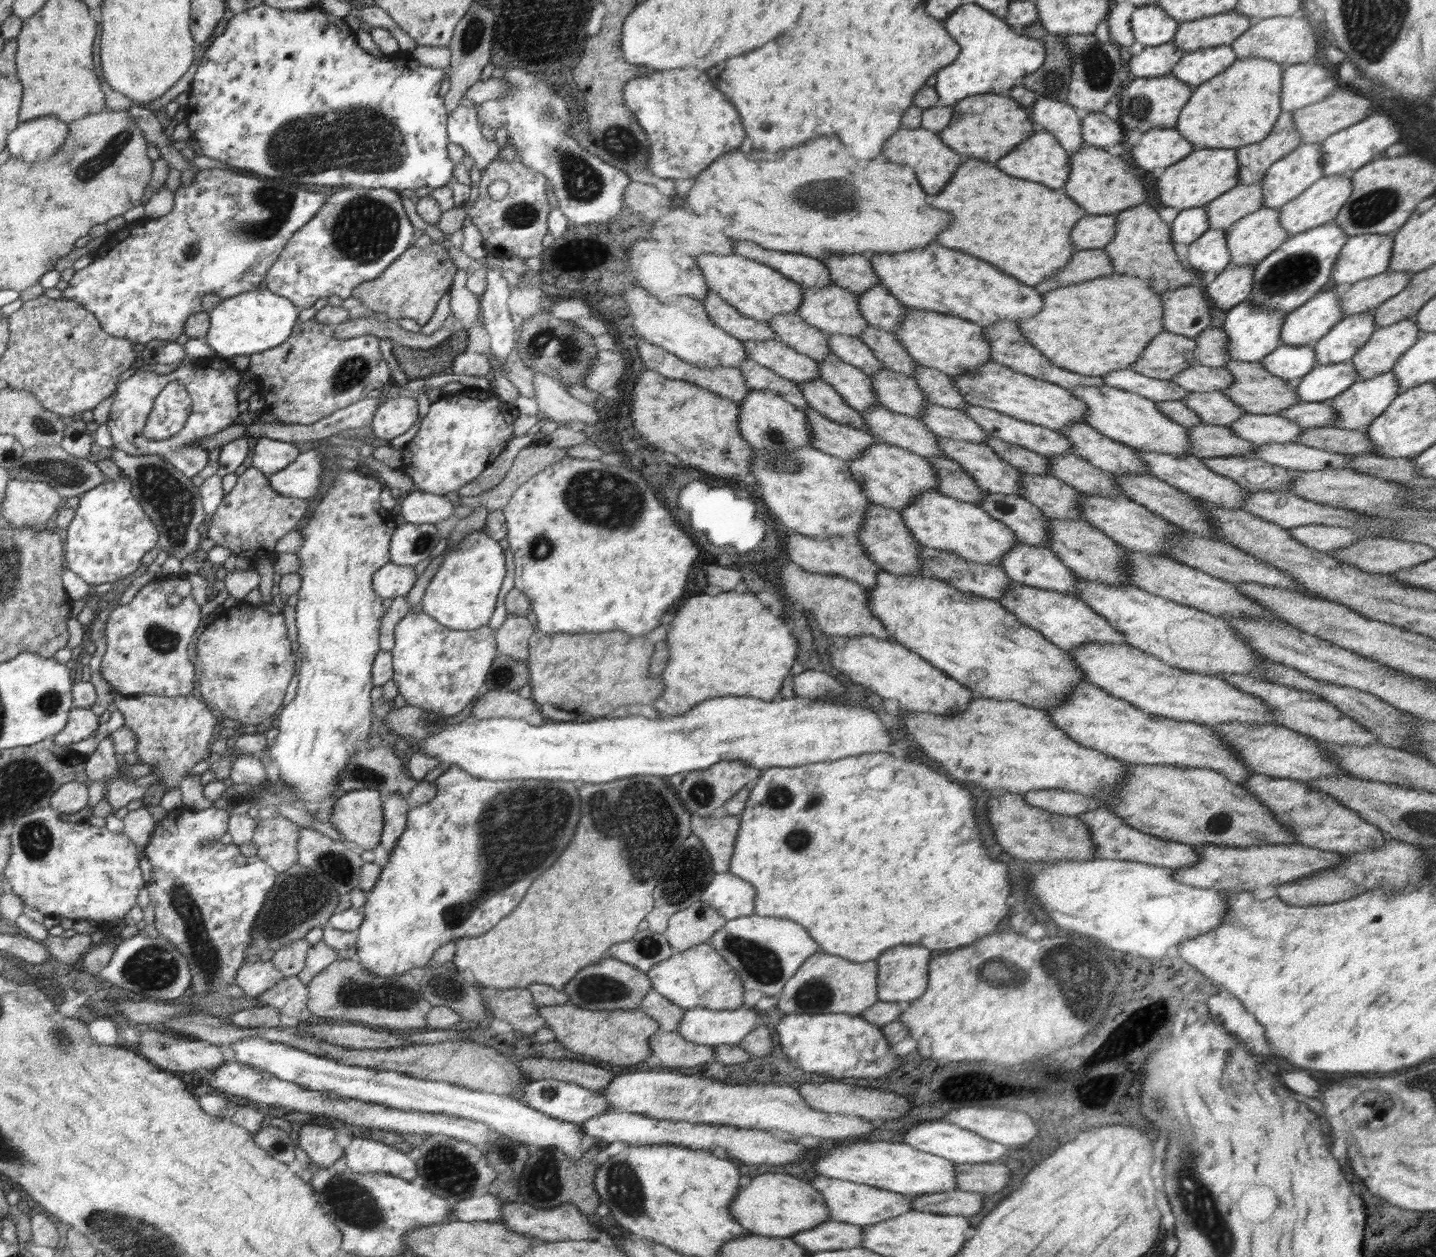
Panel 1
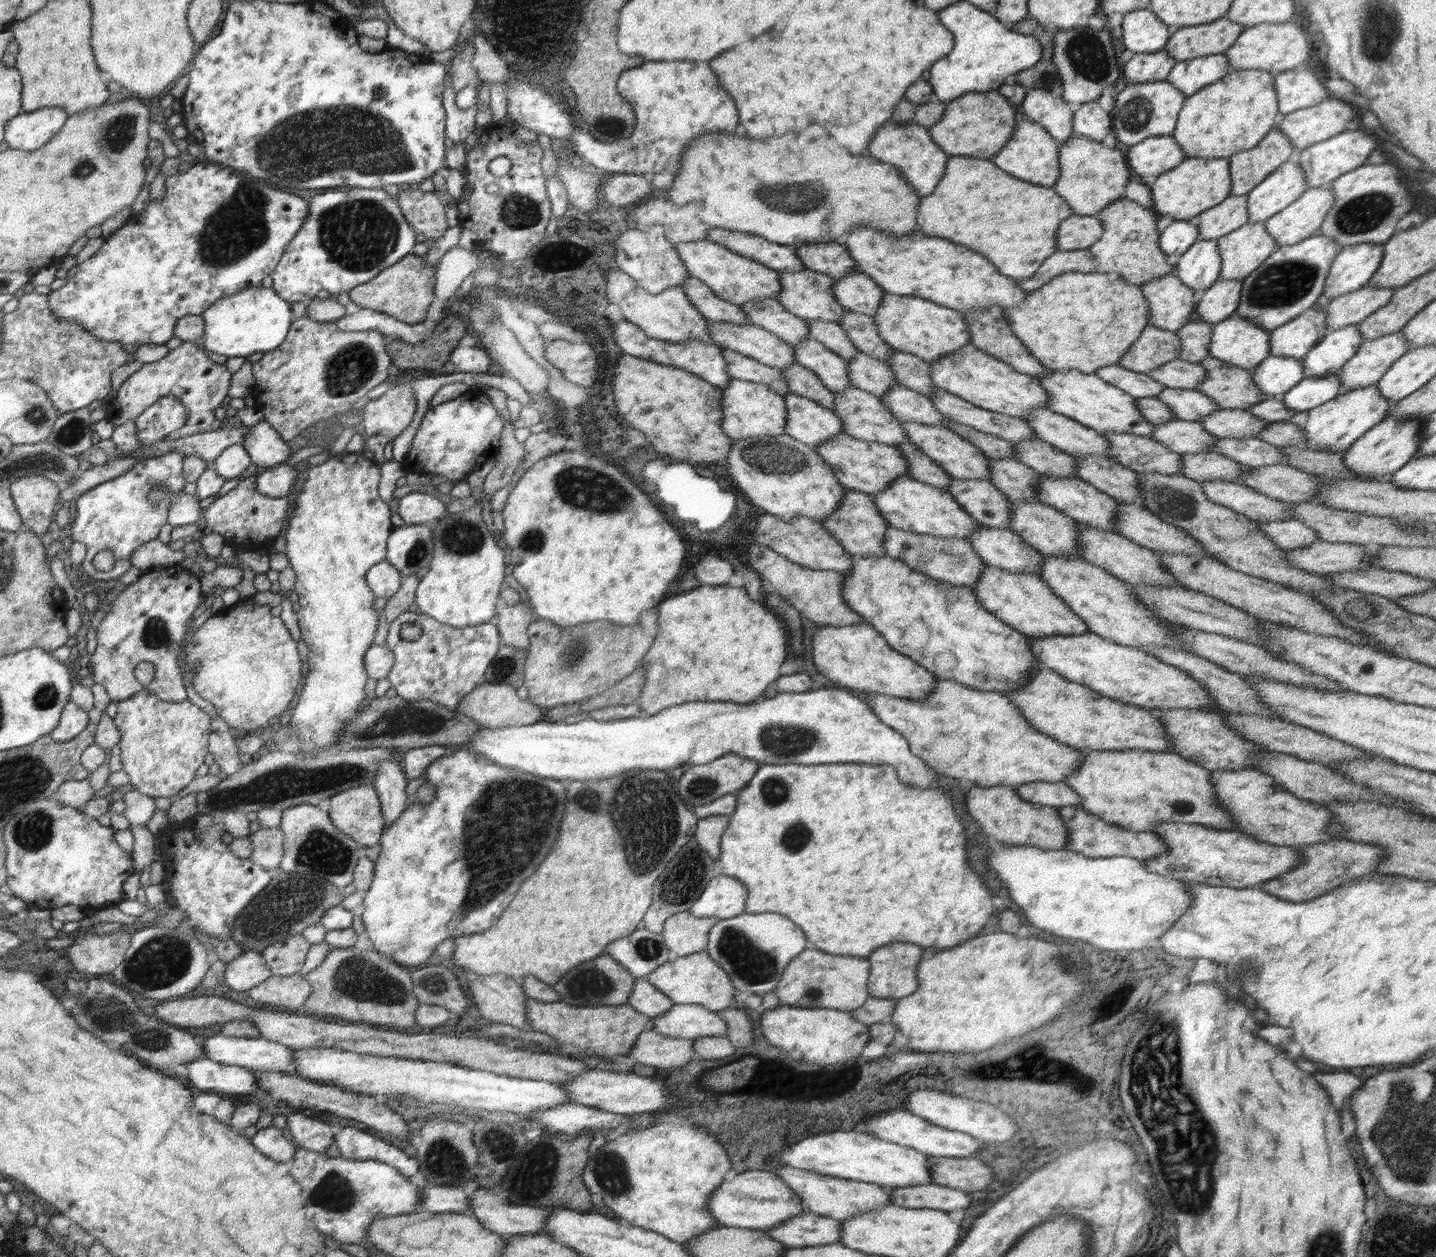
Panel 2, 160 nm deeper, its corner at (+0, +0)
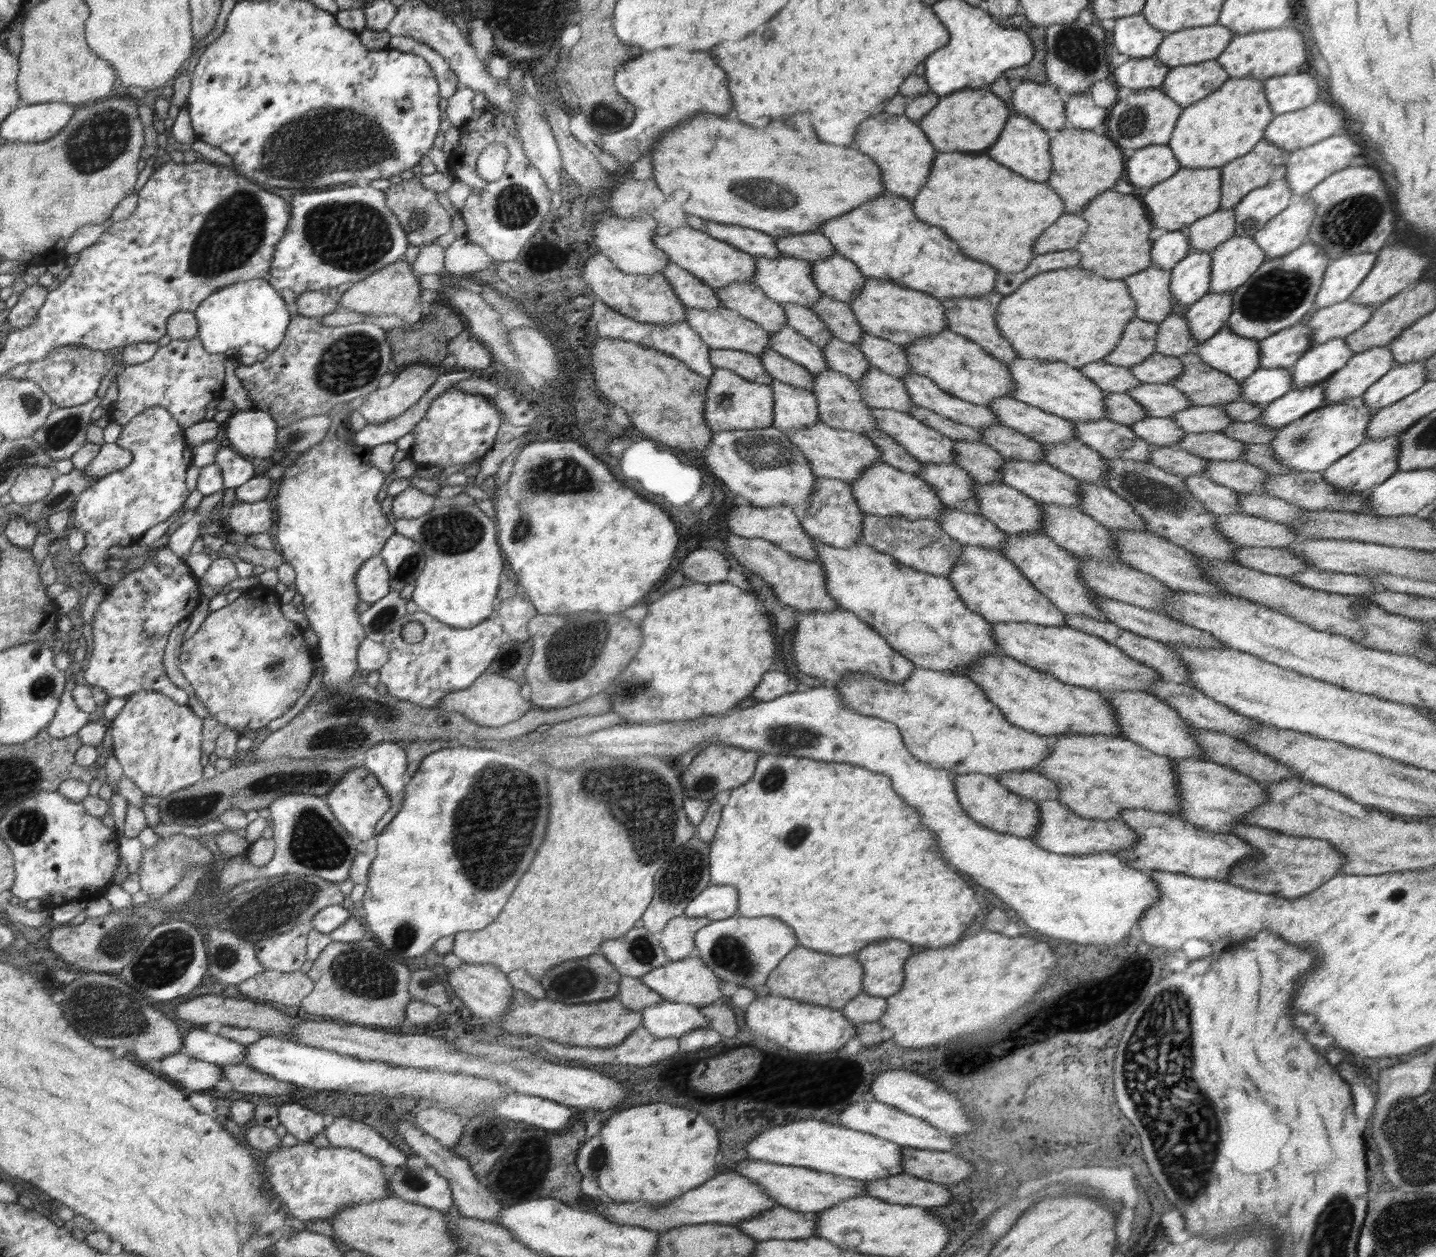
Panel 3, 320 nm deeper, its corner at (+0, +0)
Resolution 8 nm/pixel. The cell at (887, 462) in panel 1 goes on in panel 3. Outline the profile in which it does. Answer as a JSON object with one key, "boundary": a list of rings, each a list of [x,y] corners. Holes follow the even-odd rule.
{"boundary":[[[822,421],[809,427],[792,429],[784,433],[810,461],[812,472],[815,473],[816,477],[835,478],[851,483],[871,464],[882,463],[880,451],[862,433],[848,429],[837,429]]]}

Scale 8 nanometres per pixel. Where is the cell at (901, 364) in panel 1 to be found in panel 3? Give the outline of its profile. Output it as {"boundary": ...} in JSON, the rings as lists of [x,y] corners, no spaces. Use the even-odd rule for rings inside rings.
{"boundary":[[[822,295],[810,309],[826,323],[834,337],[844,342],[856,344],[866,333],[847,302]]]}

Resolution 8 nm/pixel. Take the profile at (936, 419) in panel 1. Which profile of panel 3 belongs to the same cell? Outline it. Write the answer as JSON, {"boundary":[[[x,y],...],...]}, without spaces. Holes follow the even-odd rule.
{"boundary":[[[870,367],[856,383],[862,400],[869,407],[909,414],[909,408],[916,405],[910,400],[903,381],[878,367]]]}

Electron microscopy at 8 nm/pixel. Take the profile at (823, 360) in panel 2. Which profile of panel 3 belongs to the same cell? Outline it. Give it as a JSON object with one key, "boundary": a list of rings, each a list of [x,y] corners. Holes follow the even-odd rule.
{"boundary":[[[787,324],[770,335],[770,349],[788,357],[792,362],[800,363],[813,375],[830,369],[826,357],[823,356],[823,348]]]}

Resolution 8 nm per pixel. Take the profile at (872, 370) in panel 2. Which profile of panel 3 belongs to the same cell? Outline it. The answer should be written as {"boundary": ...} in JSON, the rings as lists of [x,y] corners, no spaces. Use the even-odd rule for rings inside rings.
{"boundary":[[[834,337],[823,347],[824,357],[830,369],[849,376],[854,382],[872,367],[864,353],[854,344]]]}

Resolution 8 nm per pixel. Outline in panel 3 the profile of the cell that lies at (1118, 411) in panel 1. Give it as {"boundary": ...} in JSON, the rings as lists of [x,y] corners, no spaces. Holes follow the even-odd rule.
{"boundary":[[[1022,357],[1008,361],[1007,367],[1015,384],[1009,394],[1010,397],[1072,421],[1106,419],[1103,401],[1103,396],[1107,395],[1106,391],[1098,388],[1079,369],[1072,368],[1059,360],[1052,362]]]}

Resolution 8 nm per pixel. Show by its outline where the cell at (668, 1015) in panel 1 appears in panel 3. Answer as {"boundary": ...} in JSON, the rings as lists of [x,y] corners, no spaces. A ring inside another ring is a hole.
{"boundary":[[[625,976],[620,979],[618,998],[628,1009],[641,1012],[642,1009],[654,1006],[664,1000],[661,994],[648,988],[639,977]]]}

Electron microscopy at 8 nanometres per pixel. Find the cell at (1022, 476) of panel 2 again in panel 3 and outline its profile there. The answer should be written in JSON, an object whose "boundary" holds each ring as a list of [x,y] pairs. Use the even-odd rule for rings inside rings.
{"boundary":[[[954,440],[955,465],[978,483],[1003,483],[1001,472],[1006,457],[980,441]]]}

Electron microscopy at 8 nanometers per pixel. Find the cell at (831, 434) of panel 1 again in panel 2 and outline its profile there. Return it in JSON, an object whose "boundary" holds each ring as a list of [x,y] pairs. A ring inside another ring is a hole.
{"boundary":[[[788,391],[785,394],[787,405],[787,424],[786,434],[803,442],[804,444],[816,446],[821,442],[830,440],[837,434],[843,432],[842,421],[836,416],[832,410],[826,407],[821,407],[816,401],[809,398],[791,393]]]}

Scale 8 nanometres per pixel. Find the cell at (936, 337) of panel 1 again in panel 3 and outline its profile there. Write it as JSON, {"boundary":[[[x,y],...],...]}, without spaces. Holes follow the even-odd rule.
{"boundary":[[[867,277],[863,287],[848,303],[866,333],[901,347],[910,346],[920,337],[937,335],[948,329],[940,299],[889,280]]]}

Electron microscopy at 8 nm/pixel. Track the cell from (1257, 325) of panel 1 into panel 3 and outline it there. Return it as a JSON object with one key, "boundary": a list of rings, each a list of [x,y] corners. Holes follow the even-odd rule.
{"boundary":[[[1227,325],[1212,338],[1198,344],[1194,353],[1212,368],[1240,383],[1258,367],[1261,359],[1259,342],[1234,334]]]}

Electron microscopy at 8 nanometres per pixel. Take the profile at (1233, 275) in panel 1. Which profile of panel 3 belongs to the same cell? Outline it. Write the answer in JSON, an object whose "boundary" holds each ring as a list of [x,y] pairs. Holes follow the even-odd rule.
{"boundary":[[[1230,292],[1204,295],[1189,306],[1185,319],[1188,321],[1191,338],[1200,344],[1216,335],[1227,324],[1232,314],[1232,295]]]}

